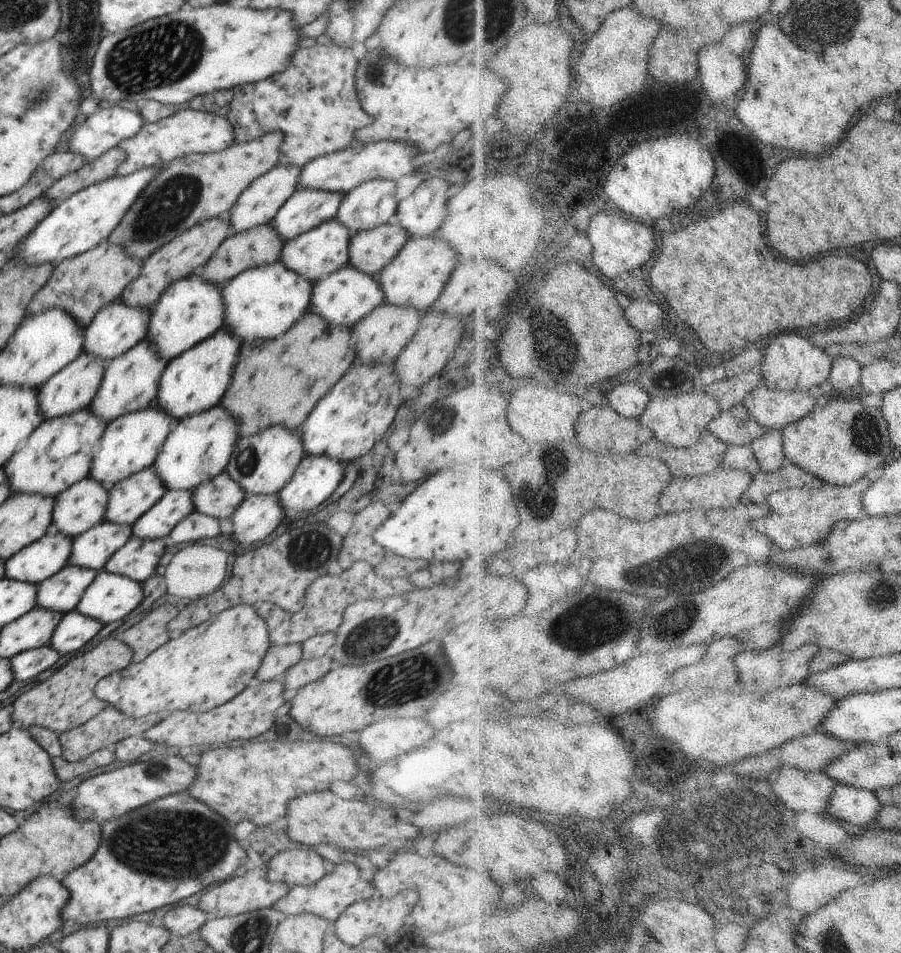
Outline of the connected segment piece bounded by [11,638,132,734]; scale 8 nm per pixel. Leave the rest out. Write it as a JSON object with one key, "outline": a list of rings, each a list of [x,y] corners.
{"outline":[[[116,638],[102,640],[94,650],[76,656],[48,680],[22,692],[12,705],[12,729],[28,730],[37,725],[60,734],[85,724],[108,706],[95,696],[96,684],[111,673],[125,670],[131,664],[132,650],[124,642]]]}

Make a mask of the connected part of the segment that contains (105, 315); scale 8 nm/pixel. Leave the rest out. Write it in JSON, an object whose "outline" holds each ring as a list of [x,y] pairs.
{"outline":[[[121,296],[119,299],[115,299],[113,303],[103,307],[91,321],[91,324],[84,328],[85,344],[83,351],[93,353],[103,362],[108,363],[147,338],[150,318],[150,308],[125,304]]]}

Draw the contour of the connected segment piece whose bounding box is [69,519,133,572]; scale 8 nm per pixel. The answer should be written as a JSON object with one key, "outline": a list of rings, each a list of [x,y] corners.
{"outline":[[[104,519],[93,528],[86,530],[86,532],[74,538],[69,564],[98,572],[103,571],[103,567],[108,563],[108,560],[122,548],[122,546],[125,546],[129,542],[132,533],[132,526],[109,523]]]}

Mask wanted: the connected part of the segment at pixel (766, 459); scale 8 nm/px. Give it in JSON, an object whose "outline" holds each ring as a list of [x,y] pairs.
{"outline":[[[772,429],[771,432],[751,445],[762,466],[760,472],[776,473],[789,463],[785,448],[784,430]]]}

